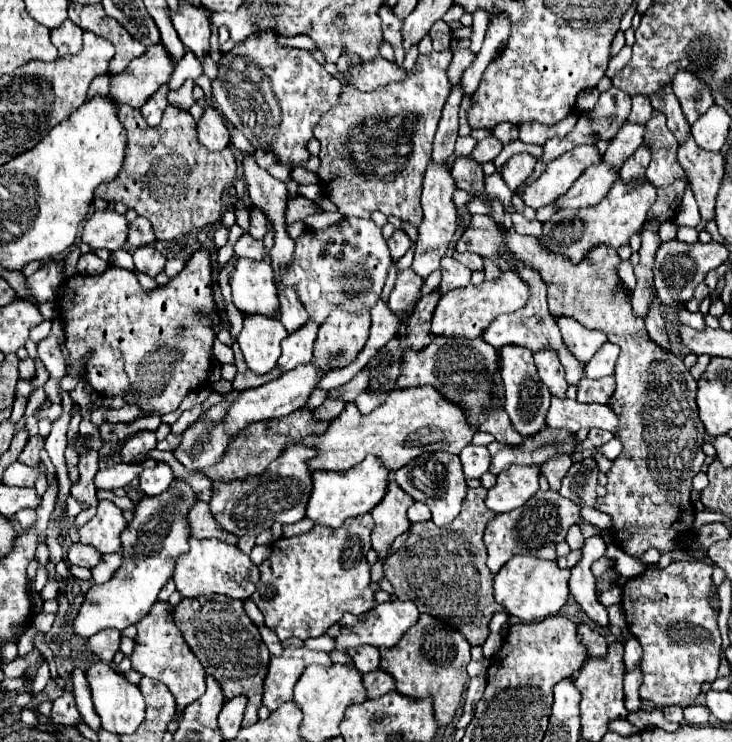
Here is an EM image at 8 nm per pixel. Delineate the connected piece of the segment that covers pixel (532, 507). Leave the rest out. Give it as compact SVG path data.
M539 491L529 499L523 507L517 507L515 511L509 511L507 515L497 515L485 531L485 545L489 551L487 565L493 575L513 557L513 555L533 555L539 559L555 559L555 545L565 539L571 525L575 525L579 517L581 507L577 507L573 501L561 497L555 491Z

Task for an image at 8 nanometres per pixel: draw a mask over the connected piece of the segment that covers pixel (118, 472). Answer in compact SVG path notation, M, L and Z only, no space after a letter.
M148 458L141 465L119 463L115 467L101 469L95 475L95 487L103 491L113 491L117 487L127 487L131 479L135 479L145 469L155 467L158 461Z

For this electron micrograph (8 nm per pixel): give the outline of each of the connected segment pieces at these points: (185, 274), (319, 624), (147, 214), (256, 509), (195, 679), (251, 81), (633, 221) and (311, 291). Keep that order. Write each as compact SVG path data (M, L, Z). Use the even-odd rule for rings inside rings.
M197 251L187 267L171 279L169 285L155 291L141 289L133 271L109 265L99 275L73 275L59 287L59 313L65 321L67 349L69 359L81 359L85 365L87 383L105 397L123 397L129 405L139 405L143 415L153 411L165 415L175 411L181 401L195 389L203 387L211 369L211 347L215 341L215 331L205 323L205 319L219 319L213 301L213 283L211 283L211 263L209 251ZM93 351L91 359L85 359Z
M361 515L347 519L339 529L330 529L315 525L309 533L297 535L297 537L281 537L271 545L271 557L259 565L261 579L257 583L255 593L251 599L257 603L265 617L265 625L277 633L281 641L297 637L297 639L309 639L309 637L321 637L329 625L337 623L343 613L363 615L365 611L371 611L375 603L375 591L369 587L369 563L365 559L367 551L371 549L371 531L373 531L373 517Z
M121 105L117 111L117 117L121 119L121 125L127 131L127 149L125 149L125 163L117 175L117 179L109 183L101 183L97 187L95 195L109 201L109 203L125 203L129 209L133 209L137 215L149 219L153 223L155 235L159 241L173 241L181 235L187 235L191 231L199 231L207 225L213 225L221 219L221 197L223 191L233 185L235 179L235 157L233 151L227 147L223 151L209 151L201 147L197 141L197 123L193 121L191 113L179 107L169 105L163 113L163 121L159 127L149 127L145 119L141 117L139 109L133 109L129 105Z
M293 445L287 447L285 455L277 457L263 475L237 479L229 483L215 483L213 499L209 503L215 521L229 533L243 535L259 535L269 529L275 521L279 523L297 523L305 517L305 503L309 501L309 491L313 489L311 471L307 461L313 459L317 451L313 447Z
M155 603L151 613L141 619L135 627L139 631L139 635L135 637L135 649L129 655L131 659L131 667L145 675L151 677L155 681L161 681L169 687L169 691L175 697L177 703L177 713L181 713L189 703L193 703L195 699L199 699L205 693L205 671L201 667L201 663L197 661L197 657L191 653L191 649L187 647L183 635L179 629L175 629L175 621L173 617L167 613L169 603Z
M273 29L265 31L261 37L255 33L245 39L243 45L237 45L233 51L223 53L219 63L219 75L213 81L213 97L217 109L225 115L235 129L239 129L255 149L267 149L277 153L279 163L287 167L297 167L309 159L307 141L313 137L313 127L319 117L339 103L341 81L329 75L321 63L313 59L309 51L303 49L285 49L277 45L277 33Z
M617 179L601 203L593 207L585 207L585 209L557 211L549 221L543 223L543 235L539 243L547 251L565 255L565 259L569 259L571 263L581 263L581 259L585 259L585 255L593 247L607 245L607 247L617 249L629 243L629 237L643 227L647 219L647 211L653 205L653 199L655 199L655 189L649 181L625 185Z
M343 217L335 225L319 231L305 229L295 243L297 249L293 251L293 263L289 263L285 273L275 275L275 283L281 283L281 287L295 287L297 297L315 323L325 323L333 307L341 307L349 313L361 313L379 301L393 259L381 229L373 223L373 219Z

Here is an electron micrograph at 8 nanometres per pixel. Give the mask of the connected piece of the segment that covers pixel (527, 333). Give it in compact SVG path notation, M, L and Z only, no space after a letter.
M505 255L505 259L509 261L515 261L515 267L511 271L515 271L521 281L525 285L529 285L529 293L531 293L531 299L529 303L521 309L521 311L515 311L515 313L507 313L507 315L501 315L497 317L489 329L483 333L483 339L493 345L495 349L501 349L503 345L521 345L521 347L529 347L529 351L537 353L537 351L543 351L543 349L553 349L557 351L559 355L559 361L563 363L565 367L565 379L569 385L577 385L583 377L583 371L585 371L585 363L577 361L573 357L573 353L563 345L563 339L560 333L560 329L553 319L553 315L549 313L547 309L547 289L545 289L545 283L541 279L541 275L537 275L537 271L533 271L533 267L525 267L525 263L517 263L517 259L513 259L513 255Z

